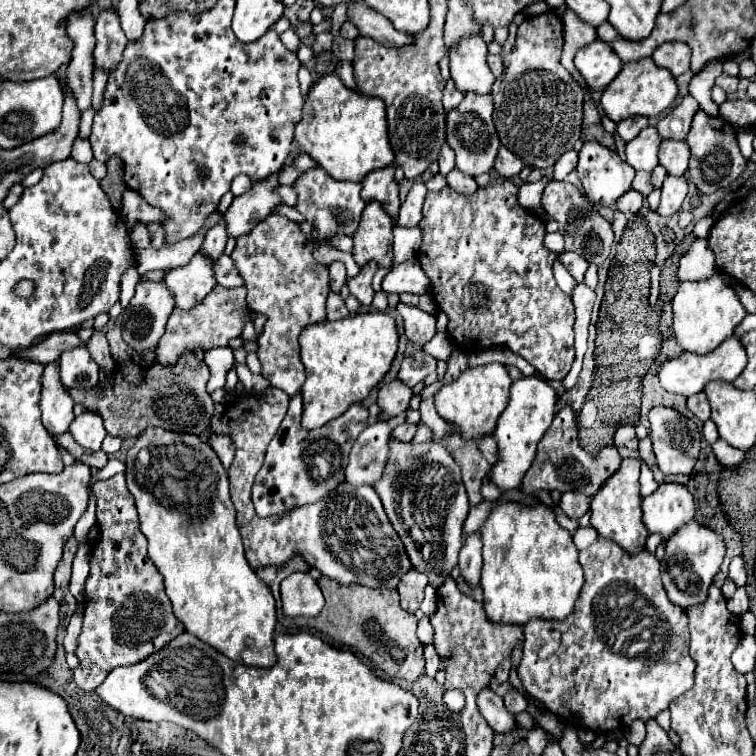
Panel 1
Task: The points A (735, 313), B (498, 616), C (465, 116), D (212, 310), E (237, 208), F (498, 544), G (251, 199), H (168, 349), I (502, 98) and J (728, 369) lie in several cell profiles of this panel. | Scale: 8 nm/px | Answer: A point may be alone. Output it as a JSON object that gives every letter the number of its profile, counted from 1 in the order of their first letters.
{"A":1,"B":2,"C":3,"D":4,"E":5,"F":2,"G":5,"H":4,"I":6,"J":7}

